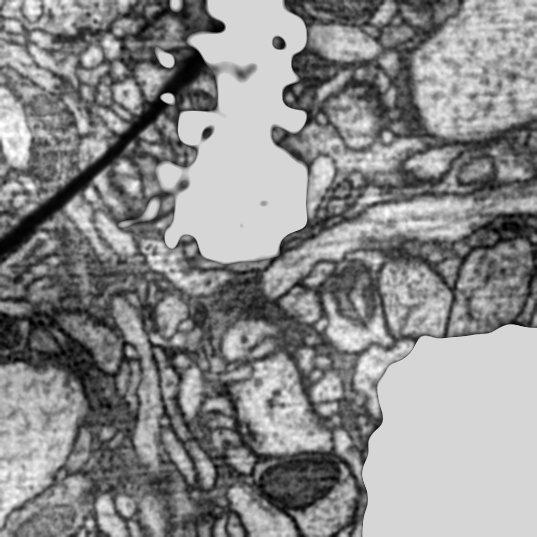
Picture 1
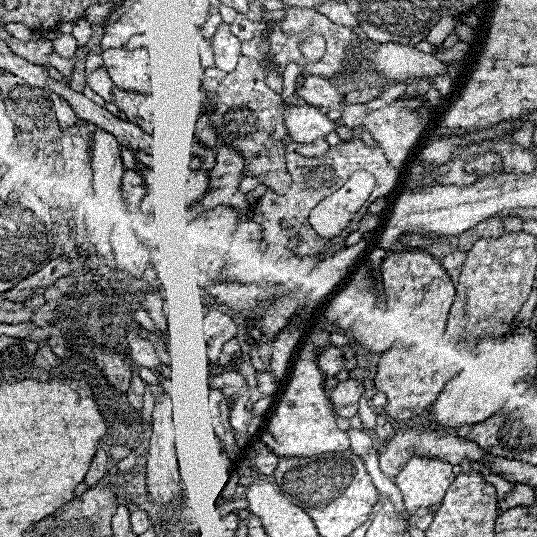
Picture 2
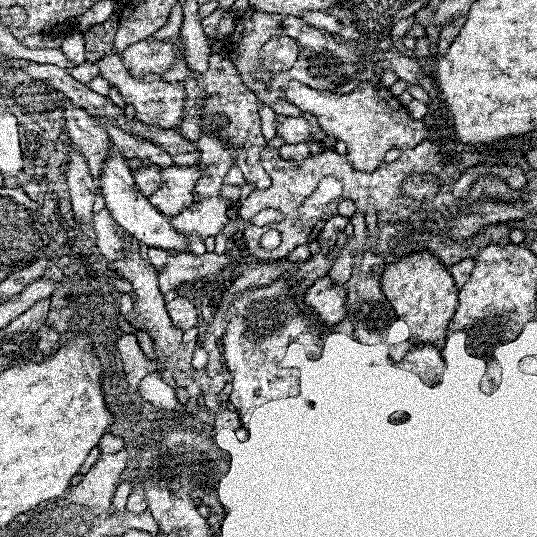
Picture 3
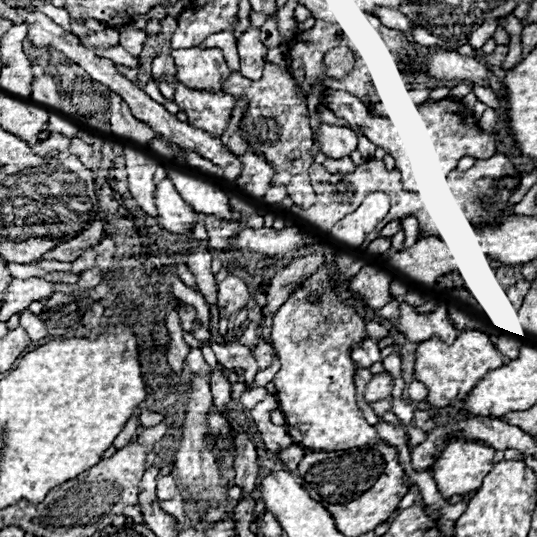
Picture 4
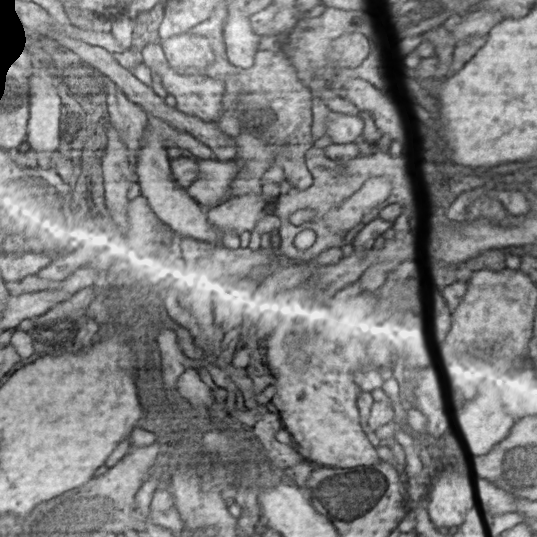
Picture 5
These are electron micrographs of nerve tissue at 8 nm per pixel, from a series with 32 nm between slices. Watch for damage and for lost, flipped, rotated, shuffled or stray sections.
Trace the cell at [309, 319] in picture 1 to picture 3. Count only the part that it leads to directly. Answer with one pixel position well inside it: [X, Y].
[329, 301]

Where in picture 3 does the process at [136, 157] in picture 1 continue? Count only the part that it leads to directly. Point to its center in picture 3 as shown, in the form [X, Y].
[178, 194]

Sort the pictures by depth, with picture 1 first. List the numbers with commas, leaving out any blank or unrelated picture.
1, 2, 4, 5, 3

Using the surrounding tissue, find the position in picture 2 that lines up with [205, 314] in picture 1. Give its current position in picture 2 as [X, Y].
[255, 333]

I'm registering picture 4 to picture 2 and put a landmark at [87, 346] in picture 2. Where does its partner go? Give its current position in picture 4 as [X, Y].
[137, 309]

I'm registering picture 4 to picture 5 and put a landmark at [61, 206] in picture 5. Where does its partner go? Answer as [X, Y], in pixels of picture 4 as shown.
[84, 190]

